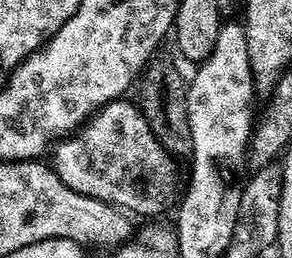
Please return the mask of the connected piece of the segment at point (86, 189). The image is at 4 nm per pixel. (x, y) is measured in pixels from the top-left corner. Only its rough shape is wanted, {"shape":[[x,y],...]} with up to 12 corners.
{"shape":[[121,97],[57,142],[74,193],[160,217],[177,160]]}

